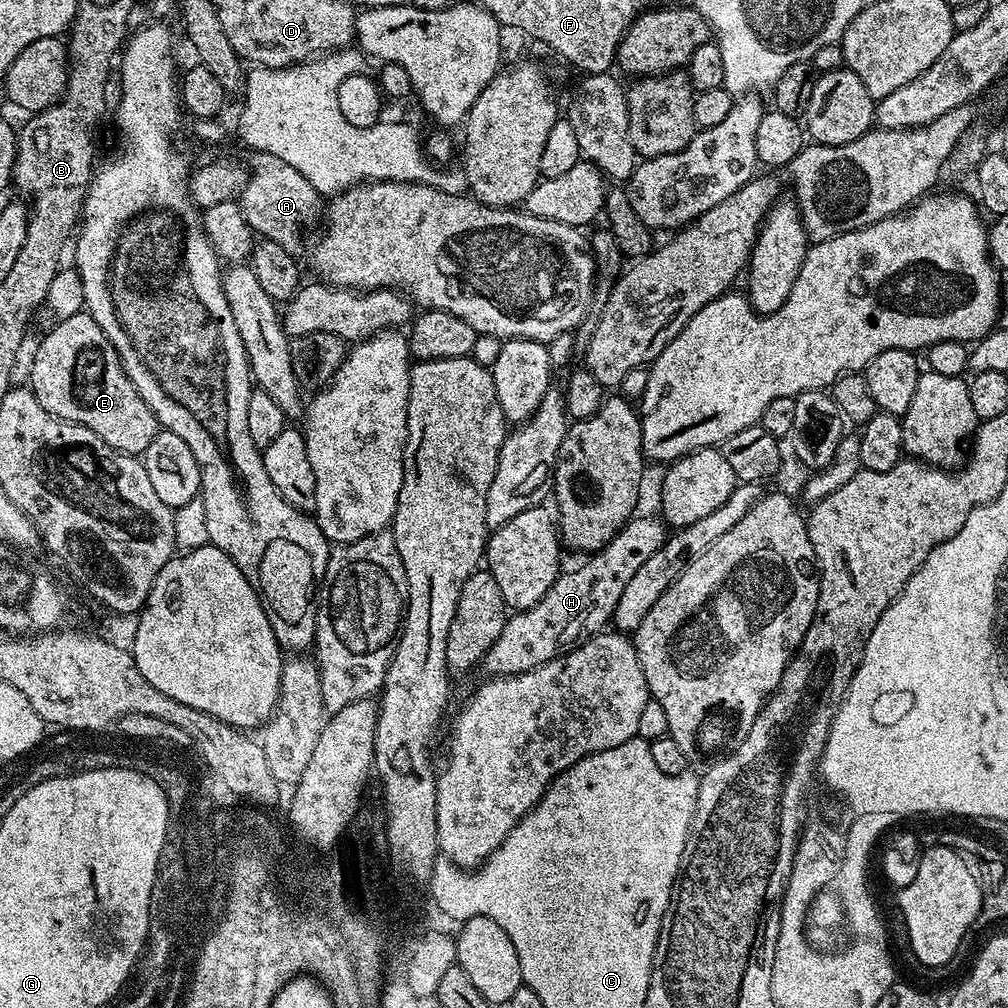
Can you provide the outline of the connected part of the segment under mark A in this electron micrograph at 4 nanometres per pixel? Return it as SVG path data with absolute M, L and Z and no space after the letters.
M256 152L253 157L248 181L238 197L246 222L257 237L278 242L278 246L287 252L299 253L300 231L319 216L321 219L322 197L302 174L298 174L298 170L294 170L294 166L282 162L282 158L274 158L269 152Z

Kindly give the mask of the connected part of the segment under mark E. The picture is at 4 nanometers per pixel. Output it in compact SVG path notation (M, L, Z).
M87 311L74 314L51 326L53 328L45 334L44 341L37 346L36 353L32 356L30 387L38 402L42 402L42 406L46 406L46 410L50 410L50 414L58 418L86 426L86 430L94 430L94 434L98 434L98 438L102 438L106 446L139 457L150 446L158 431L156 415L150 410L150 406L146 406L146 402L142 402L138 390L134 390L134 382L130 382L110 338L102 334L102 326L98 326L98 322L94 322Z

